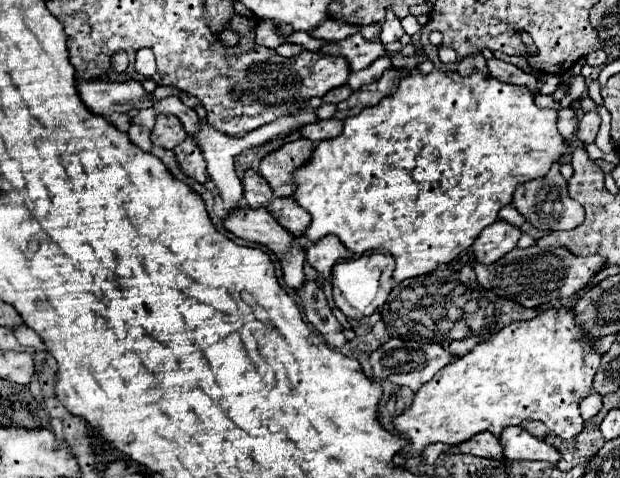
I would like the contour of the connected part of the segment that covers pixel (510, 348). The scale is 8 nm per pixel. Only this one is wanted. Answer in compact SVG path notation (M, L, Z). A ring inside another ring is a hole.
M553 308L527 322L513 322L505 326L487 342L475 346L463 358L457 358L447 368L439 370L431 382L427 382L417 394L409 410L393 418L395 428L409 438L409 454L421 454L425 446L443 442L455 446L469 440L479 432L491 432L499 436L511 424L523 424L527 420L539 420L551 428L559 438L573 438L583 430L583 418L579 402L593 392L593 378L597 374L601 352L595 350L595 340L585 336L585 330L575 324L571 308Z

